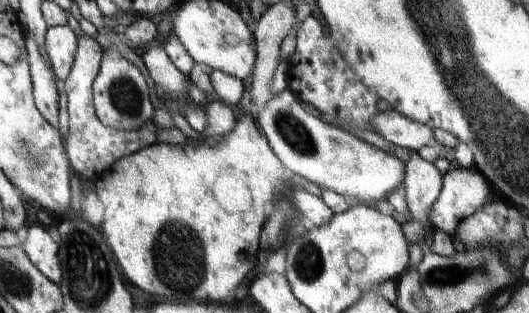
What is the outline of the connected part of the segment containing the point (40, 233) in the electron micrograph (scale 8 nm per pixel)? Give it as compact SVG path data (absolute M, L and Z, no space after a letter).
M40 223L31 225L27 230L27 238L20 247L39 272L42 272L53 284L57 286L61 284L59 245L49 228Z

